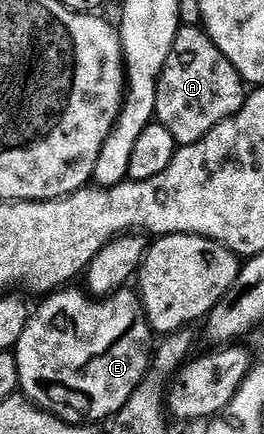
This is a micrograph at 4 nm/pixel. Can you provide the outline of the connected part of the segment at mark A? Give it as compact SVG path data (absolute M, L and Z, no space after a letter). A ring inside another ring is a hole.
M185 25L178 29L177 37L174 39L173 46L170 48L169 58L166 59L165 66L162 67L161 77L157 83L157 107L155 120L170 135L174 135L177 146L193 145L198 143L218 123L230 119L244 108L246 96L246 82L237 69L218 51L218 47L212 42L211 36L205 33L203 28L195 25Z

